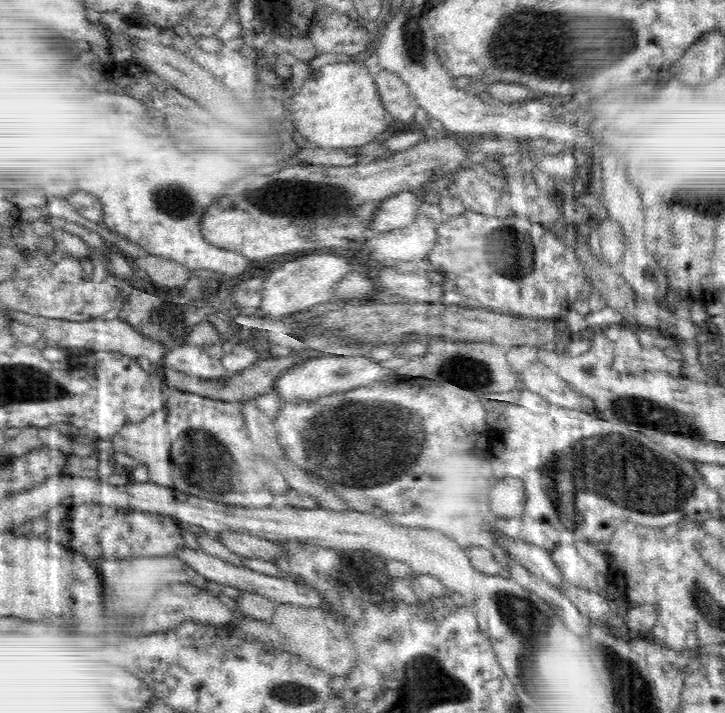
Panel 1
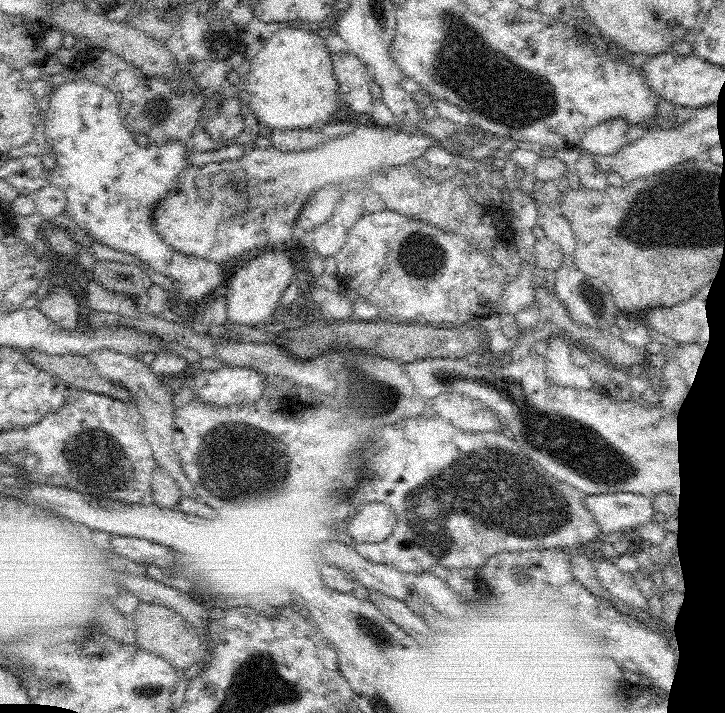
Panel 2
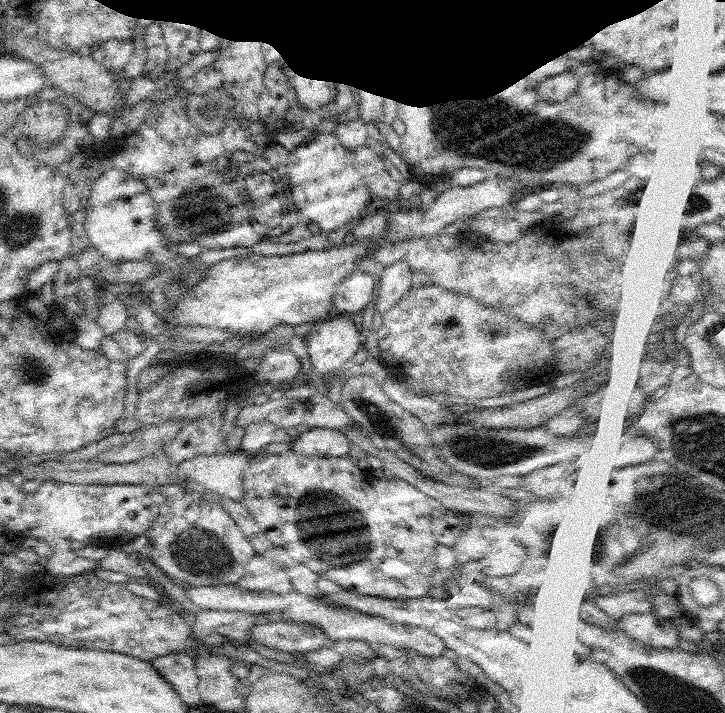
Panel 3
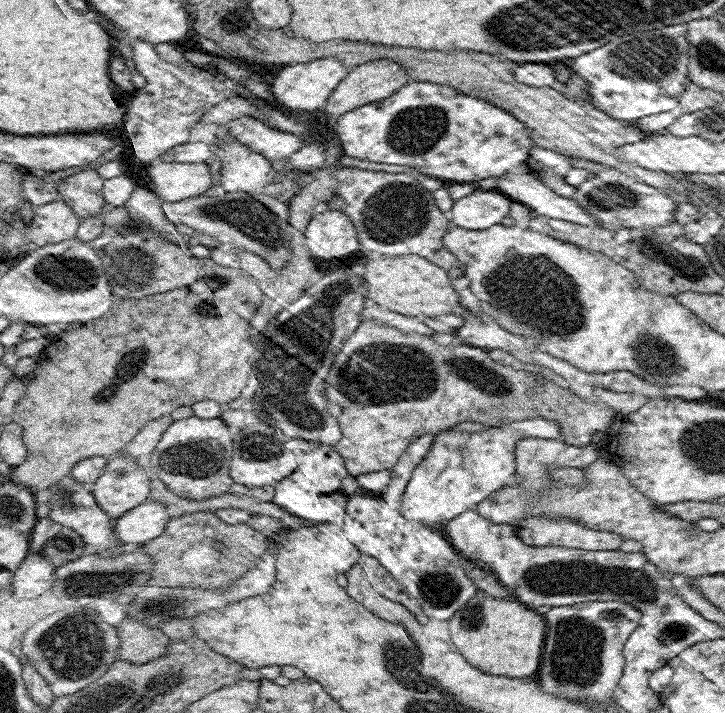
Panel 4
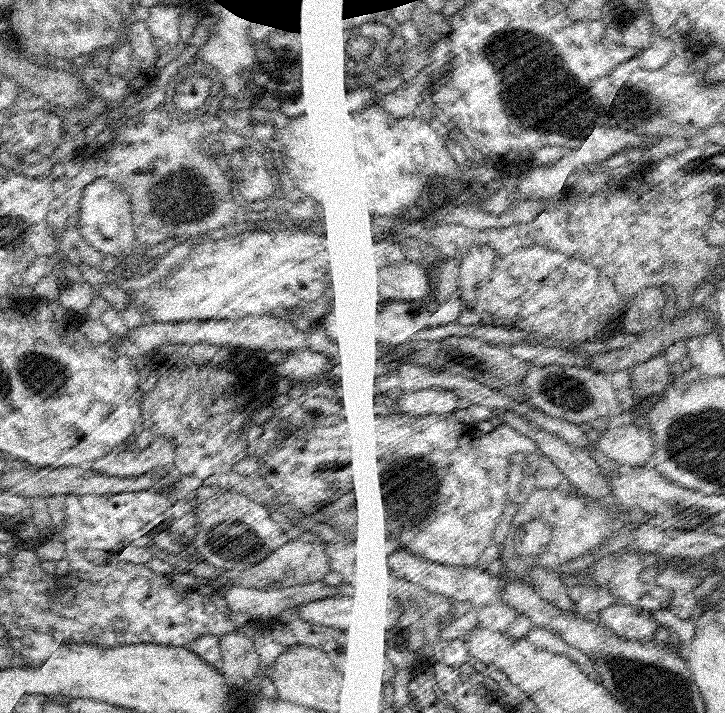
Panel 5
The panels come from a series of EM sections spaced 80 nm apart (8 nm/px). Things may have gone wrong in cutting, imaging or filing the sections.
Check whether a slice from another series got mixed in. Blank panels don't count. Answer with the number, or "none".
4

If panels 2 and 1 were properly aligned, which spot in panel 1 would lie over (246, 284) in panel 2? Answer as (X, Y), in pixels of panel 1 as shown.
(292, 272)

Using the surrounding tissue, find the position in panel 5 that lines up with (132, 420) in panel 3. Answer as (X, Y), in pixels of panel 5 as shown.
(145, 428)

